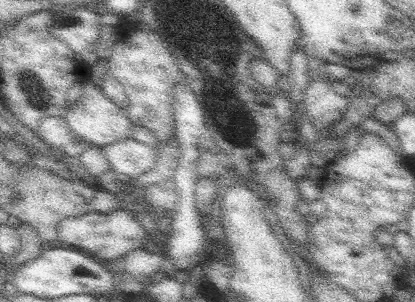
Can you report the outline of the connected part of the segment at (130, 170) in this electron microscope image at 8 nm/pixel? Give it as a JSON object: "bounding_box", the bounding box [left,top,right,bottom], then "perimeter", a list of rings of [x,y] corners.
{"bounding_box":[103,136,159,178],"perimeter":[[[131,136],[117,144],[109,144],[103,150],[109,160],[111,172],[115,172],[117,176],[125,174],[127,178],[143,176],[145,172],[149,172],[155,166],[155,162],[159,158],[159,152],[155,146],[141,144],[141,142],[133,140]]]}

